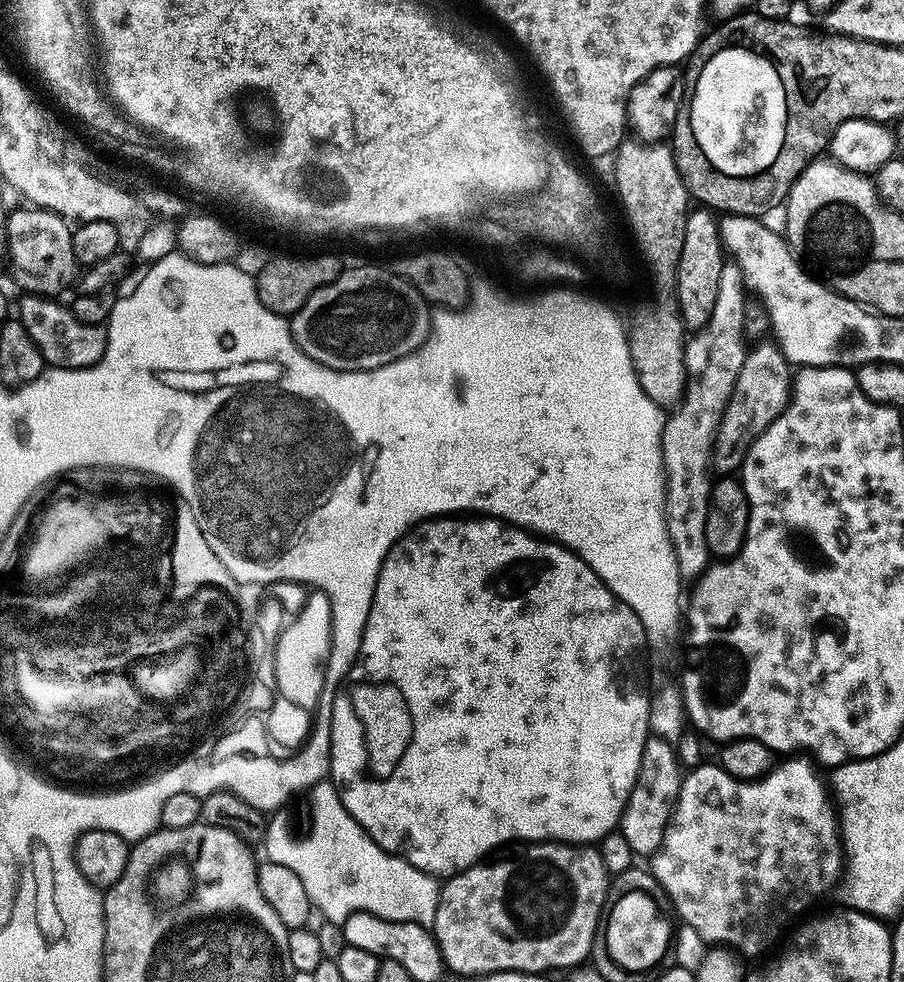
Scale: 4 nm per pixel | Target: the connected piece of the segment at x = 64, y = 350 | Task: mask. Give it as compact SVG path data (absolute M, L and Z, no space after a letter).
M35 294L21 295L18 319L26 326L26 334L34 338L34 346L42 354L45 365L53 368L88 368L97 364L106 350L107 327L80 322L67 303L59 304L56 298L45 298Z

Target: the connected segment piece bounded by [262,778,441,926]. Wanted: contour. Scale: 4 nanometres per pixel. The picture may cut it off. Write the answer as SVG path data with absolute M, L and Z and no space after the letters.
M325 778L317 782L306 793L308 799L308 833L296 836L292 824L288 821L287 811L277 810L271 813L268 829L262 841L262 849L271 863L286 866L298 874L303 889L310 898L313 909L321 912L323 919L329 924L343 925L346 918L355 912L369 912L378 918L386 918L403 924L423 924L430 926L434 922L434 914L438 910L438 898L441 885L437 877L418 870L410 862L400 856L390 854L370 838L370 834L342 806L340 795L331 779Z

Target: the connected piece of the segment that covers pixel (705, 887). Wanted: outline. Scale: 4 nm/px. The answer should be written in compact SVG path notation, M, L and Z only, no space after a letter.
M796 758L781 759L784 760L781 762L781 764L779 761L779 763L769 768L768 771L765 772L764 775L757 780L735 780L730 774L726 774L725 772L723 772L720 769L719 763L716 762L712 762L712 764L707 764L707 762L704 762L701 763L699 766L691 769L691 771L689 771L687 775L685 775L683 779L681 779L680 793L678 794L678 798L676 799L676 809L672 812L672 817L670 818L670 822L668 823L668 829L666 830L666 834L664 835L664 841L662 842L662 846L657 852L652 853L650 857L650 863L652 863L652 865L650 865L650 871L652 873L652 877L654 877L655 880L660 883L661 886L663 886L664 893L668 896L669 901L674 909L675 915L679 917L679 919L683 921L683 923L694 926L694 930L698 930L698 934L702 934L702 938L710 946L723 946L725 949L731 950L733 953L741 952L741 954L736 953L739 954L741 957L762 955L763 952L766 951L767 948L770 947L776 939L779 938L780 931L782 931L783 928L786 927L787 924L790 923L791 920L799 914L799 912L806 911L807 908L815 902L815 900L822 899L823 896L826 895L827 892L830 891L831 888L839 882L839 880L841 883L842 873L845 871L846 868L844 846L840 838L840 821L838 819L838 809L834 803L833 797L830 795L829 789L826 787L825 781L823 784L823 782L820 781L819 774L816 773L814 769L812 769L813 761L811 759L808 759L809 761L792 759Z

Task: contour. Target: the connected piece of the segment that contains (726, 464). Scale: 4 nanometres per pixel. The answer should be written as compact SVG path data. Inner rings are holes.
M775 342L769 344L760 344L756 349L749 351L742 362L742 370L738 370L738 382L734 382L734 390L730 394L730 402L720 419L720 425L716 431L716 440L712 443L712 462L711 467L739 469L744 463L746 454L750 450L753 442L761 436L778 418L784 413L784 407L792 398L792 381L794 379L793 369L790 367L788 360L784 356L780 345Z

